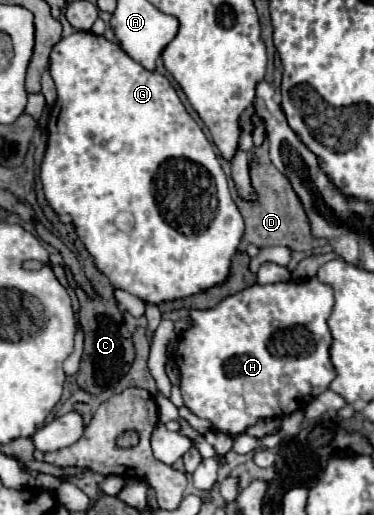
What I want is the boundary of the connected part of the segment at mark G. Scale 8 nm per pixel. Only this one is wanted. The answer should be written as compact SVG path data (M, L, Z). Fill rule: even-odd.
M73 32L71 36L61 38L51 52L49 72L57 86L57 102L51 108L51 116L49 116L49 124L47 124L49 142L47 142L45 158L41 162L43 194L53 212L69 214L73 218L75 232L77 232L79 240L85 244L87 252L93 256L95 268L109 278L113 288L121 288L121 290L141 298L145 304L161 304L161 302L187 298L187 296L193 296L215 284L221 284L229 274L231 258L237 252L237 246L241 242L243 218L241 218L235 202L231 200L227 178L217 160L213 144L205 138L203 130L189 116L189 112L181 104L171 82L157 72L145 70L141 64L137 64L133 58L129 58L115 42L109 42L103 36L95 36L93 32ZM117 212L129 212L131 214L129 222L123 222L121 216L117 216Z

